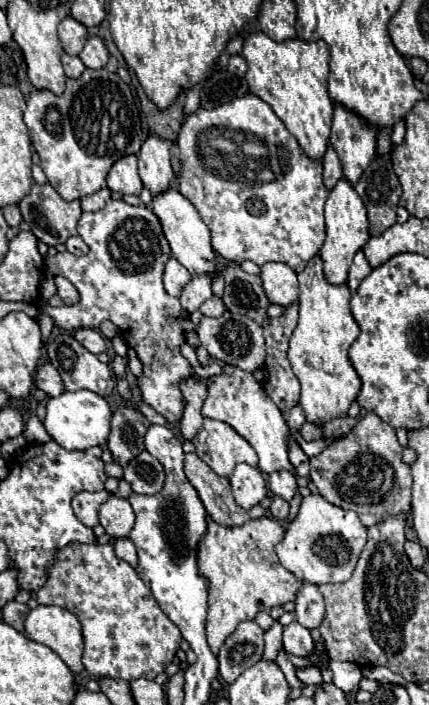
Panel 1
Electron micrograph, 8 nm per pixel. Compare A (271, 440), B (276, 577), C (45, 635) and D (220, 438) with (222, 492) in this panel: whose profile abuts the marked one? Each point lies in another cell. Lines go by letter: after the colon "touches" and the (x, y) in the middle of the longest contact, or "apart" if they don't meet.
A: apart
B: touches (234, 525)
C: apart
D: touches (208, 466)

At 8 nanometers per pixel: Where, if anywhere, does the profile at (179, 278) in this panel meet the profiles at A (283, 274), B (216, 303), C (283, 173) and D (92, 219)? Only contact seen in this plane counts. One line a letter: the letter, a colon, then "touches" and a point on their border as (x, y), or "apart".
A: apart
B: apart
C: apart
D: touches (163, 281)

